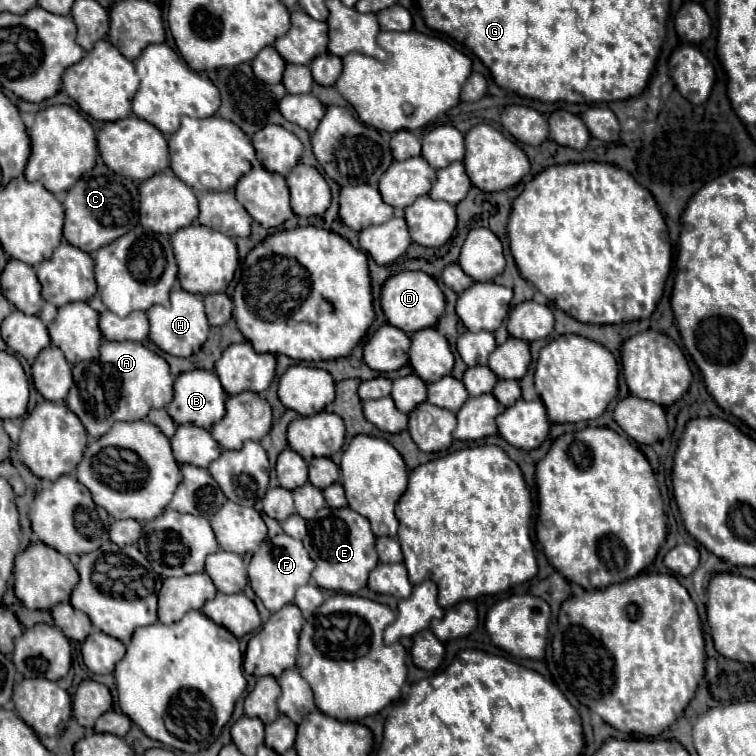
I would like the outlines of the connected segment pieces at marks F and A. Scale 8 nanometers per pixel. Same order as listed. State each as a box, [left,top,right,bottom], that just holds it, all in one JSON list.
[[249,533,315,613],[65,341,173,437]]

